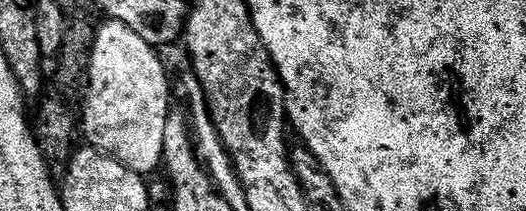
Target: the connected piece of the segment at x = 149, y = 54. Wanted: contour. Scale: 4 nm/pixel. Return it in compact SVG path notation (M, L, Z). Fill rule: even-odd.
M107 20L95 34L93 53L90 55L90 95L84 107L80 125L84 127L85 142L119 160L126 168L146 177L148 173L161 168L164 130L172 110L170 104L170 81L166 69L152 48L135 30L118 20Z

